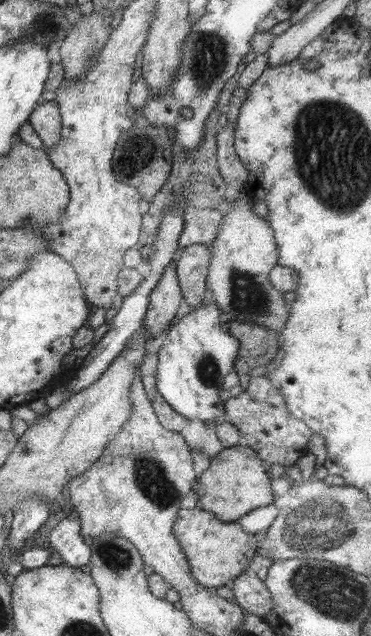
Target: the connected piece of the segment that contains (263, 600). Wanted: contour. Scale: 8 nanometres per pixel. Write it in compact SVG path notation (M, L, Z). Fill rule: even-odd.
M244 570L231 583L238 605L261 618L272 611L271 593L253 570Z

